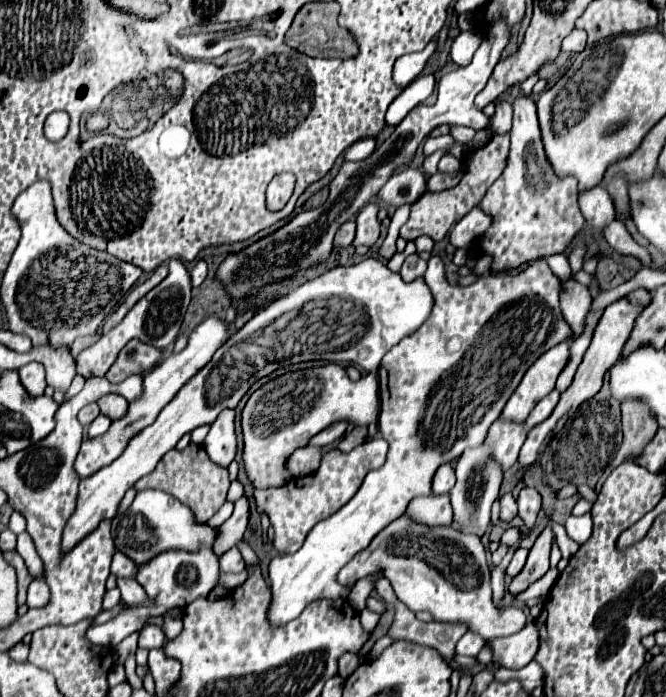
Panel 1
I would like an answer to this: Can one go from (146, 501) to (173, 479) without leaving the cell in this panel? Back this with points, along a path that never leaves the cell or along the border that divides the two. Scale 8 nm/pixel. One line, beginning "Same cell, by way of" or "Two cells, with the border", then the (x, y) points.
Two cells, with the border (137, 492), (142, 492), (146, 489), (162, 490), (176, 497), (184, 505), (189, 505), (190, 509), (194, 510), (198, 521), (208, 521)

